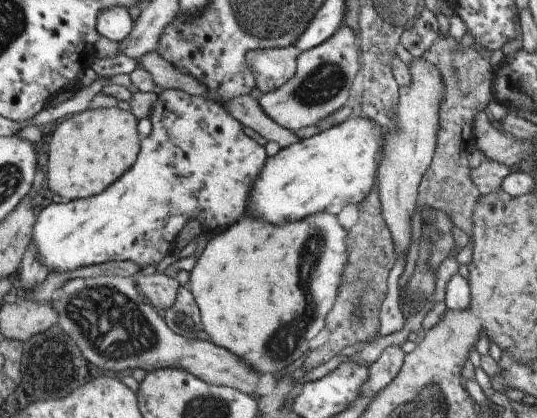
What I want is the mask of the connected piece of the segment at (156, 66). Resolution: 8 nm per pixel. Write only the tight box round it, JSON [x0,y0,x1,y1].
[135,50,205,95]

